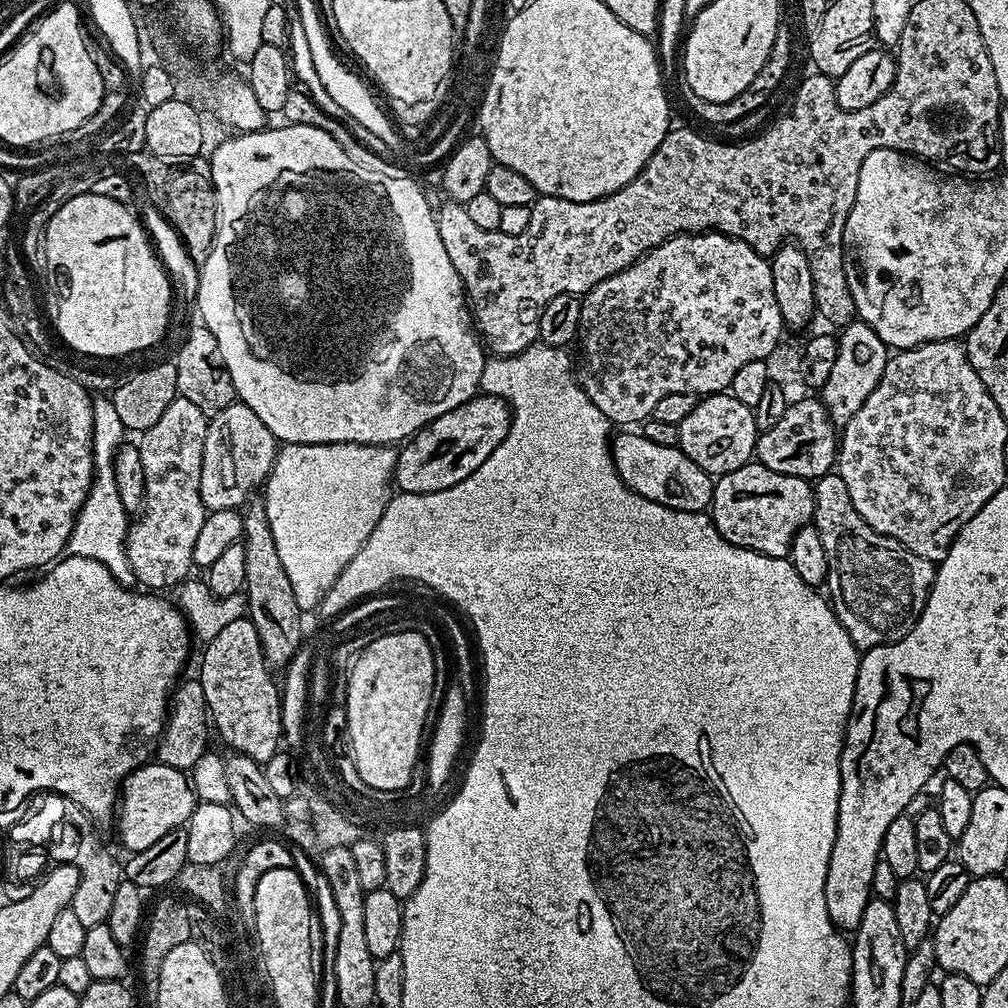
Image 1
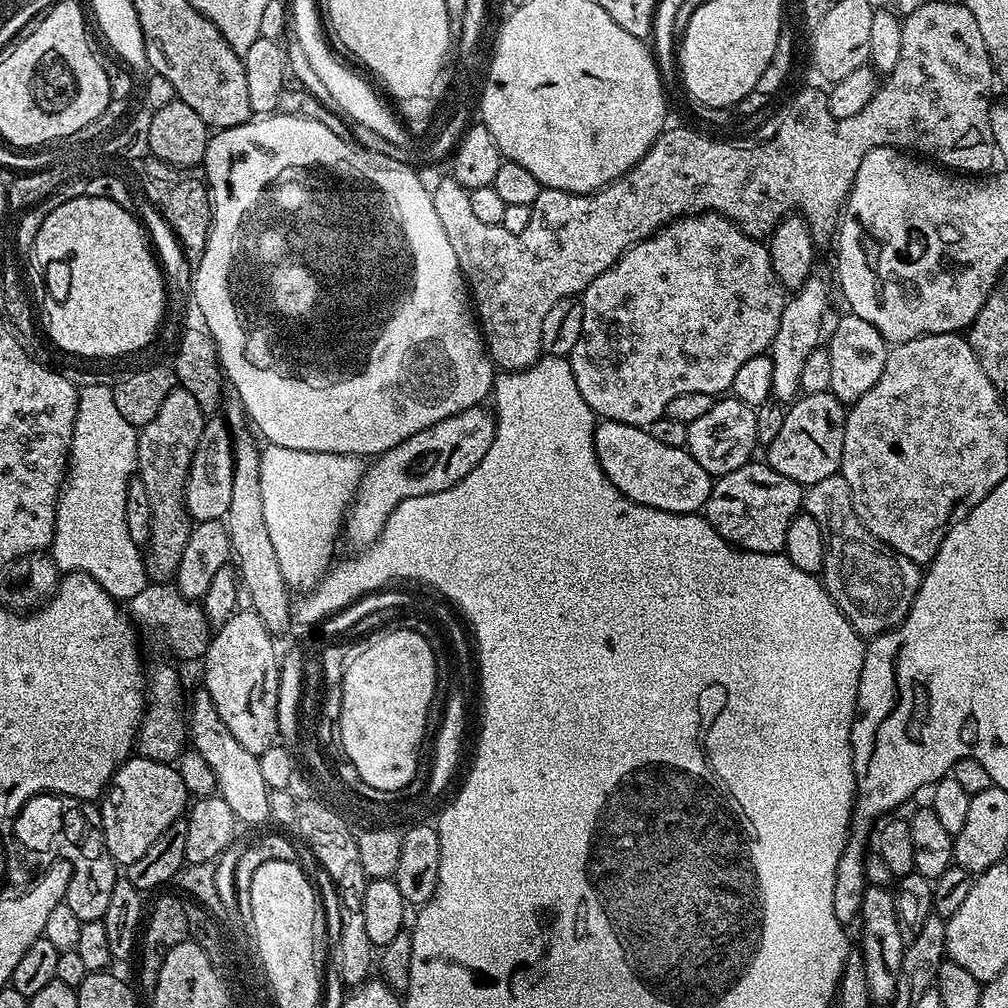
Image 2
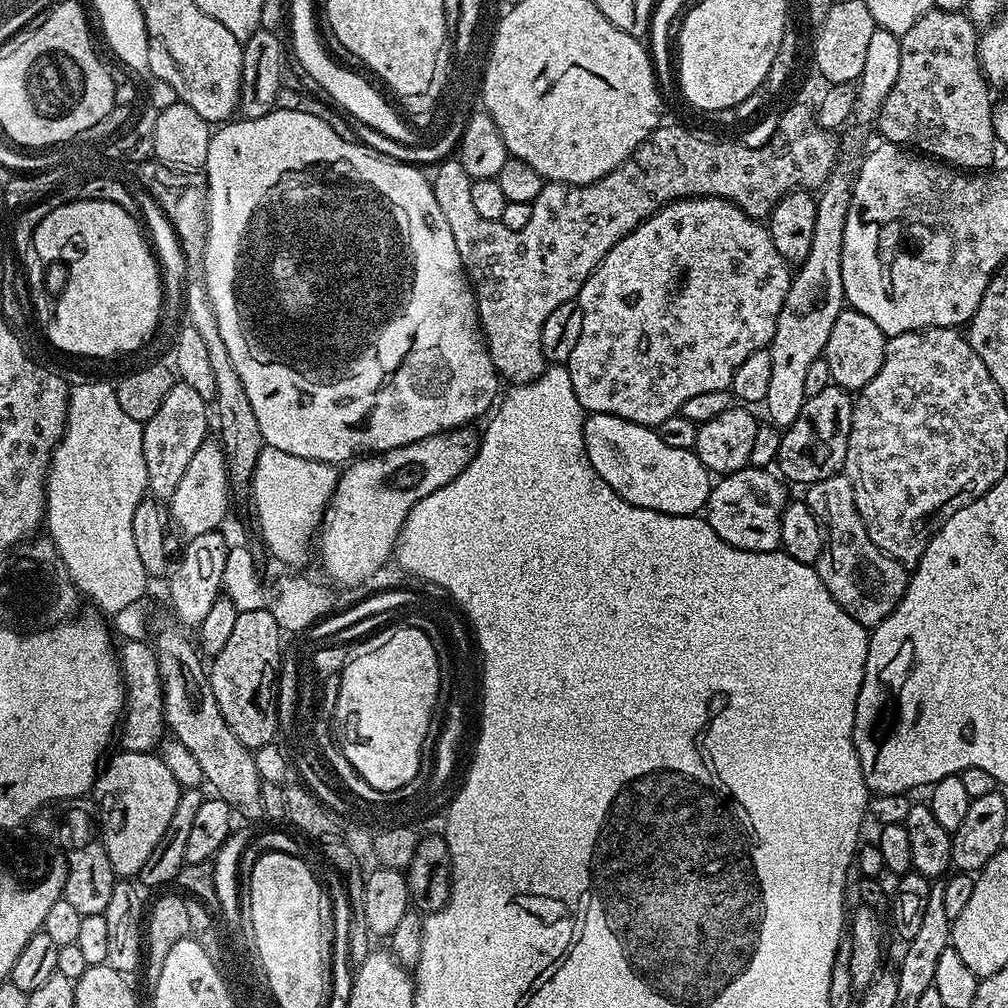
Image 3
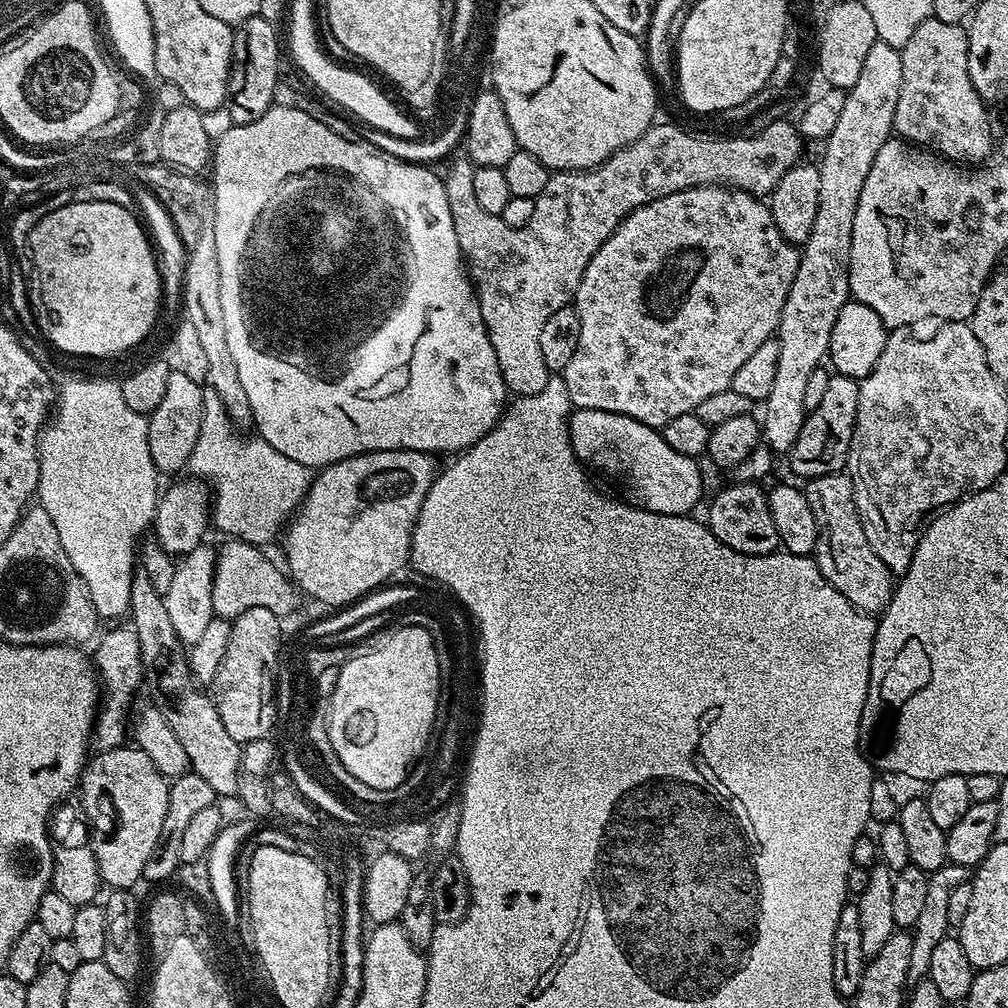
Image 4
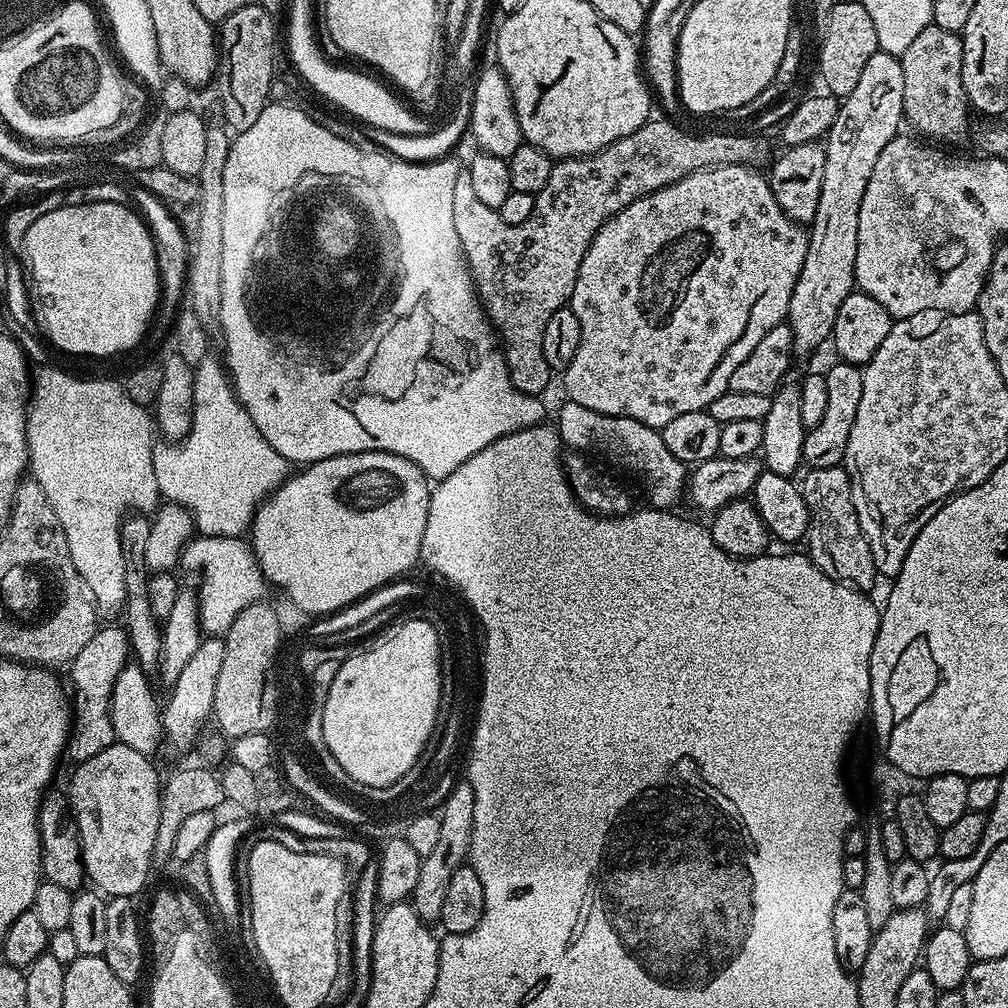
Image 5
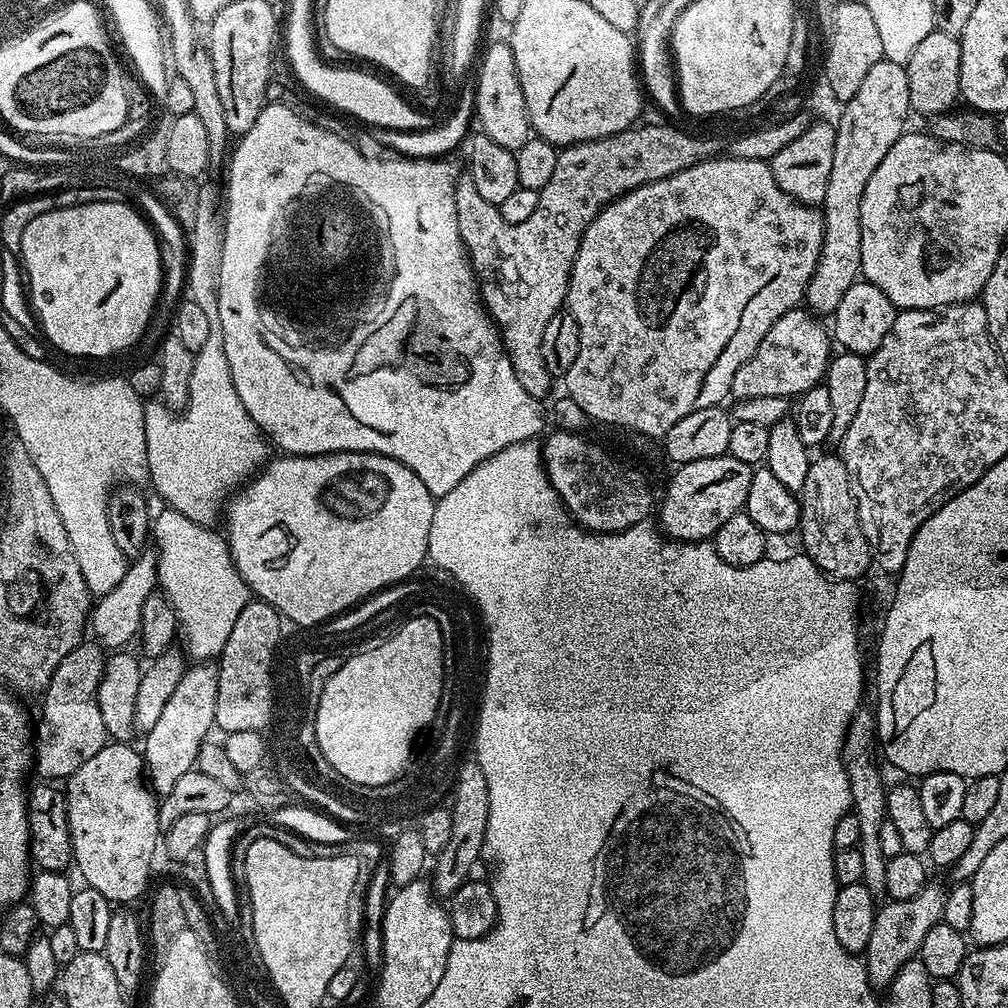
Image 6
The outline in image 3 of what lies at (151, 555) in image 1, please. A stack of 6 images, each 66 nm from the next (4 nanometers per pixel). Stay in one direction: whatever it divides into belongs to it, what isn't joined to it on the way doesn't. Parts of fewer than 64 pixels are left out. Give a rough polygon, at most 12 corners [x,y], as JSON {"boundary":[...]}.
{"boundary":[[173,383],[143,421],[148,489],[167,502],[209,439],[209,405]]}

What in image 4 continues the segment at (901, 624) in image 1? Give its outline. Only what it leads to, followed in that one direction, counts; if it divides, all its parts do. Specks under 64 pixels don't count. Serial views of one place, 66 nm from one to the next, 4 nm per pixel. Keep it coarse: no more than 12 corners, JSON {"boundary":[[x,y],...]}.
{"boundary":[[844,472],[804,493],[814,559],[857,612],[883,613],[892,571],[874,554]]}

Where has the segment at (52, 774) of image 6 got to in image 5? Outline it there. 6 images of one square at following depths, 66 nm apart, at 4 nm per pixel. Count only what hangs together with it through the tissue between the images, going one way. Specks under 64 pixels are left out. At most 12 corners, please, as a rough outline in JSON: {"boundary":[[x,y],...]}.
{"boundary":[[97,627],[67,669],[67,759],[117,743],[109,696],[130,656],[123,627]]}

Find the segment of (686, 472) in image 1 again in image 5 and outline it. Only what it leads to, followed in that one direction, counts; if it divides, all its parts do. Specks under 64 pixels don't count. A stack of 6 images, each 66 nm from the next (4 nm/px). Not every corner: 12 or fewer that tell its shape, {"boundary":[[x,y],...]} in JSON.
{"boundary":[[565,399],[554,427],[565,449],[593,444],[671,509],[686,465],[657,429]]}

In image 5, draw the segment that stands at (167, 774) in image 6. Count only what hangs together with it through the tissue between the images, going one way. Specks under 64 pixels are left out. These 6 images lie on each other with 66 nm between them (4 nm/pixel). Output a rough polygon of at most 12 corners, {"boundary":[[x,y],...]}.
{"boundary":[[201,639],[163,705],[178,751],[209,723],[224,641]]}

